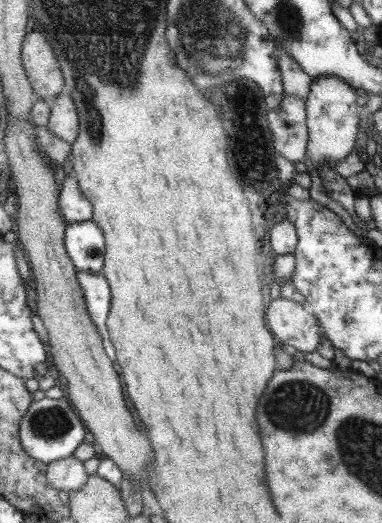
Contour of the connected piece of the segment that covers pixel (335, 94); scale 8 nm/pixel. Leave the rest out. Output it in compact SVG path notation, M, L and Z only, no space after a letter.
M337 76L314 78L306 98L309 130L307 150L309 150L309 160L313 162L313 166L318 169L331 167L331 164L339 163L355 148L359 130L359 113L362 110L356 100L355 88L349 86L343 78L337 78Z

